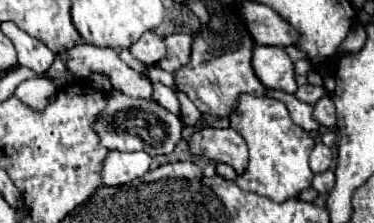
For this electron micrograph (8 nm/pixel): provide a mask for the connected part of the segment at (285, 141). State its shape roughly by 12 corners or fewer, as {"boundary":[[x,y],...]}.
{"boundary":[[245,93],[229,119],[249,147],[235,179],[281,203],[311,187],[315,141],[285,103]]}

